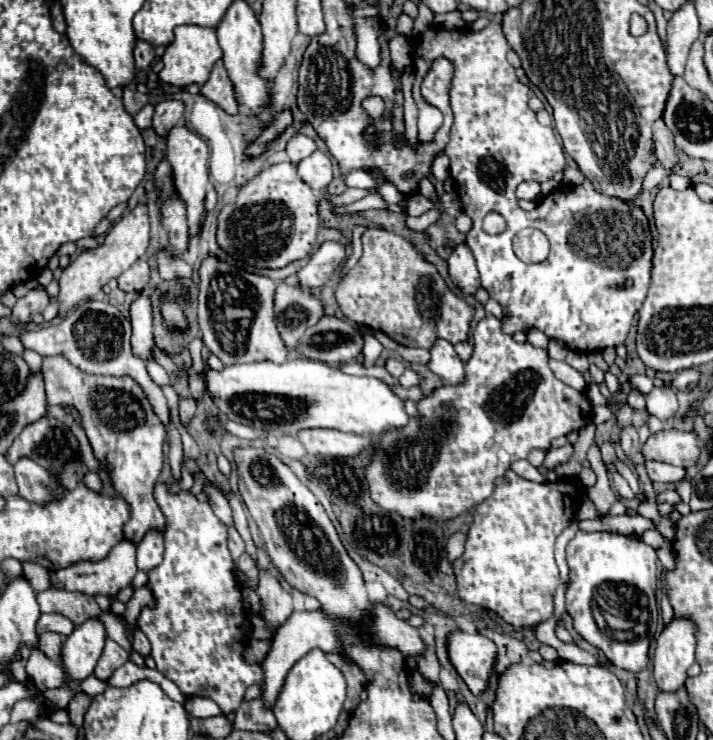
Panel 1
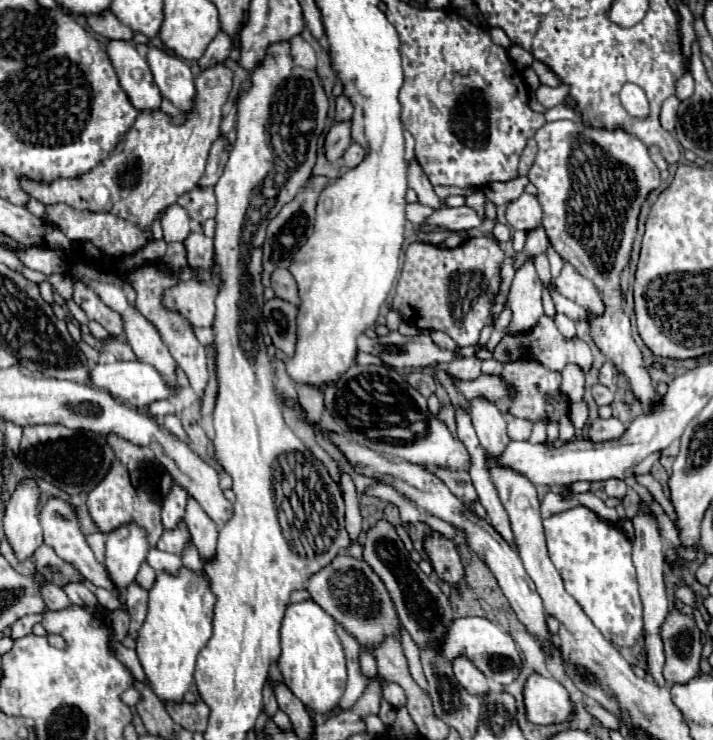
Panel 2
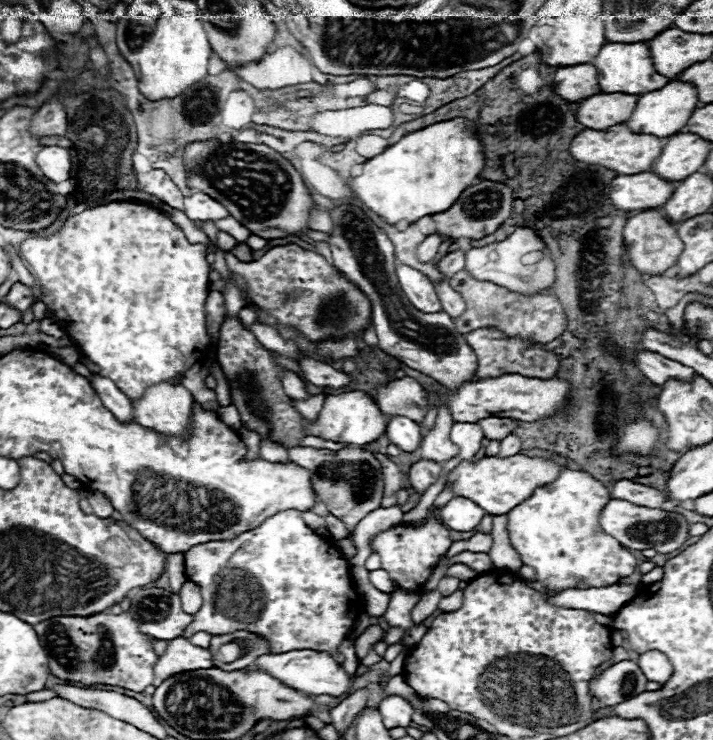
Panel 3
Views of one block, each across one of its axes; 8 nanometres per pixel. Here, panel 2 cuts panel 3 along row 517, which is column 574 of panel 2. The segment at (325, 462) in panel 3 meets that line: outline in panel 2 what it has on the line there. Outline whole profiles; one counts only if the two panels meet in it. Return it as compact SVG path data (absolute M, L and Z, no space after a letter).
M542 316L538 320L538 324L530 332L524 332L524 334L504 334L502 340L498 342L496 350L490 350L488 346L480 346L474 352L474 358L478 358L478 360L496 358L500 364L508 364L508 362L518 362L518 360L524 360L524 358L532 358L532 360L538 360L548 370L556 370L556 372L562 372L568 364L580 366L582 372L586 372L586 374L592 368L592 350L590 350L590 346L584 340L580 340L578 336L574 336L570 340L564 338L560 334L560 330L556 328L554 320L548 318L548 316Z

